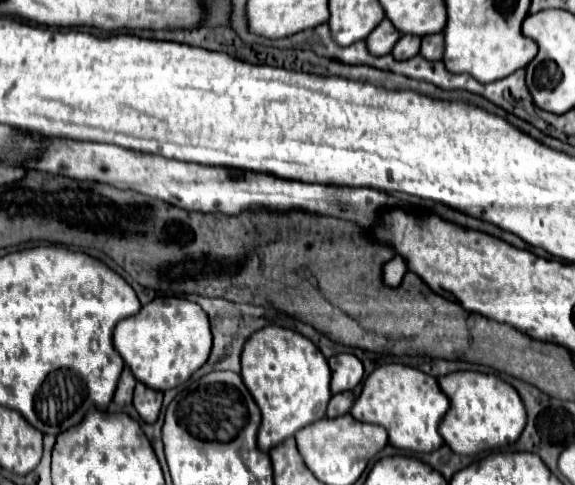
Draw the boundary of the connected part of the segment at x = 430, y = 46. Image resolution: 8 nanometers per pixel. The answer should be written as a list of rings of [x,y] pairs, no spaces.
[[[434,33],[434,35],[426,35],[422,37],[422,49],[420,55],[428,61],[438,61],[442,57],[444,51],[444,37],[442,33]]]

